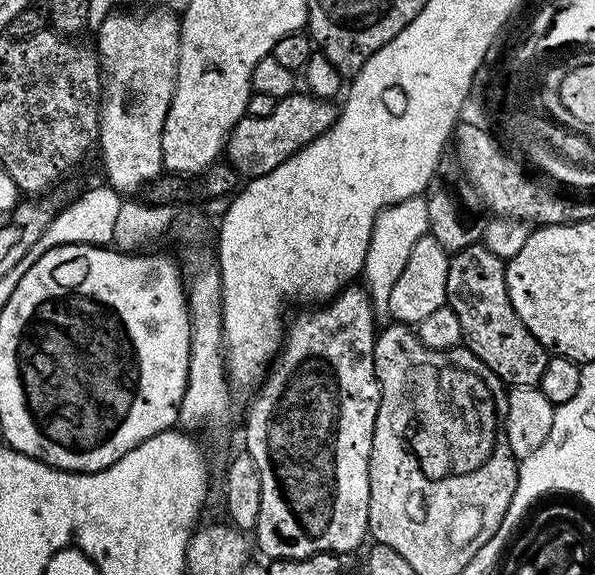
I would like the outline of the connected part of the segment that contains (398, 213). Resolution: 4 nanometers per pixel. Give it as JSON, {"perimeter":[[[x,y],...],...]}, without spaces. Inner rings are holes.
{"perimeter":[[[423,195],[410,197],[401,203],[390,205],[375,220],[369,251],[365,255],[361,281],[367,290],[368,297],[371,298],[371,306],[375,308],[376,314],[387,313],[389,294],[393,292],[397,278],[401,275],[401,271],[405,271],[405,263],[409,260],[417,239],[428,236],[428,233],[429,207],[427,198]]]}

